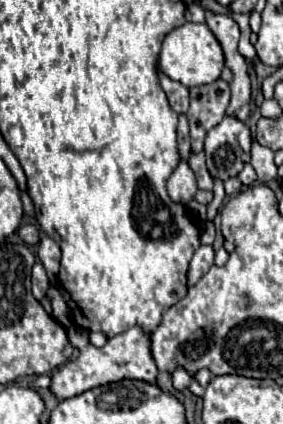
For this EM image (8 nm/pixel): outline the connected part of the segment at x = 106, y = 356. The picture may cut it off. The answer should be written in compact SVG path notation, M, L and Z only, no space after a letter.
M133 326L127 332L121 332L113 338L107 340L103 348L95 348L89 342L89 332L83 328L69 328L67 330L71 344L79 350L79 356L71 362L67 362L63 368L53 372L53 382L51 390L59 400L73 398L77 394L83 394L85 390L111 384L123 378L133 378L133 380L143 380L143 382L155 382L157 378L157 366L151 356L151 334L145 332L141 326Z

